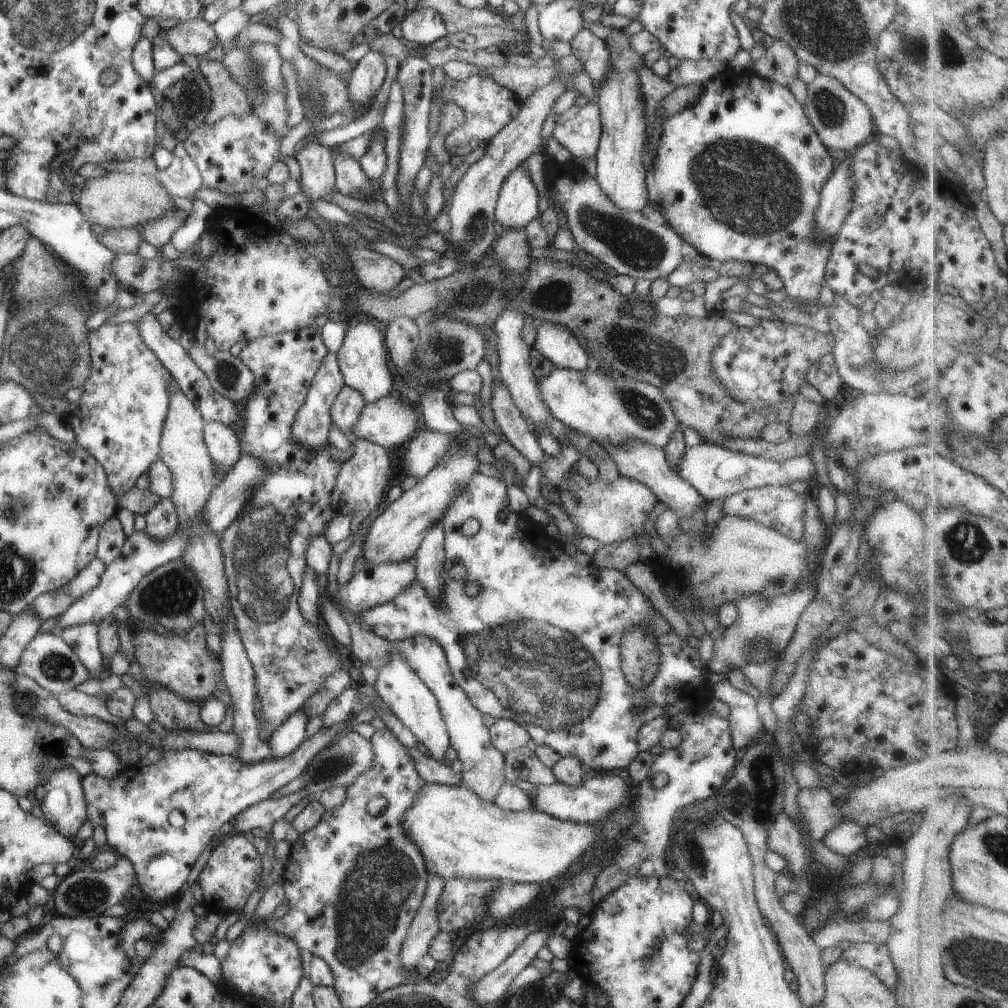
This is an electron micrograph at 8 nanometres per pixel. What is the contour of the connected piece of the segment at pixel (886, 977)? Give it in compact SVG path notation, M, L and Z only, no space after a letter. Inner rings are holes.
M853 943L842 954L839 961L867 968L890 988L897 984L896 964L893 963L888 945L878 943Z

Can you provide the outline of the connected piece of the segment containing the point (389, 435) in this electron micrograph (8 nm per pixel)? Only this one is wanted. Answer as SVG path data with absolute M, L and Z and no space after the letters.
M386 395L363 408L352 434L390 452L408 442L418 429L418 415L410 405L398 396Z

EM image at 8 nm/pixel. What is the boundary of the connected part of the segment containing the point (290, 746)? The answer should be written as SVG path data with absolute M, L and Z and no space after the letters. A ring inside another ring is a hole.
M298 707L284 722L281 722L270 737L270 757L283 757L296 750L305 739L308 720L307 710Z

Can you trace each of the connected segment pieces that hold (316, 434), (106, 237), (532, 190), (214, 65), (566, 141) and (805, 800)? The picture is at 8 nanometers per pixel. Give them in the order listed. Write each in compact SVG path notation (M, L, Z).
M328 353L320 368L311 380L311 387L309 388L307 397L304 399L304 404L298 409L296 418L291 424L291 441L297 445L301 443L305 445L305 450L315 455L328 442L328 432L330 426L333 424L331 419L331 408L340 391L344 388L344 377L339 365L337 353Z
M91 225L91 231L98 242L116 254L137 253L143 238L136 227L107 229L100 225Z
M517 166L501 184L495 206L495 220L501 228L519 229L539 216L538 199L540 194L532 182L530 171Z
M203 60L199 71L212 88L212 108L204 123L216 122L229 114L240 116L251 110L252 104L247 102L246 93L222 61Z
M588 103L582 108L572 105L560 114L552 134L573 157L590 158L597 153L601 132L599 105Z
M827 785L800 789L797 794L802 821L814 840L823 841L830 830L844 821L833 800Z

